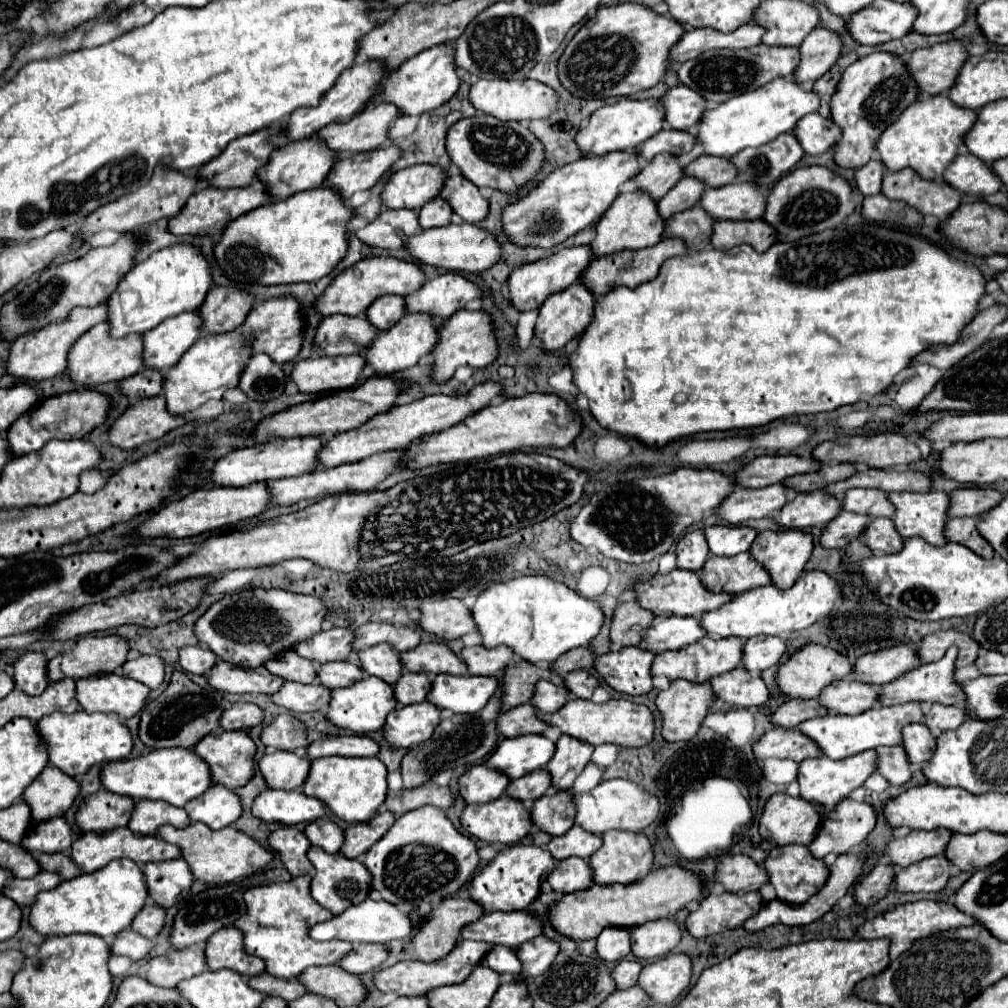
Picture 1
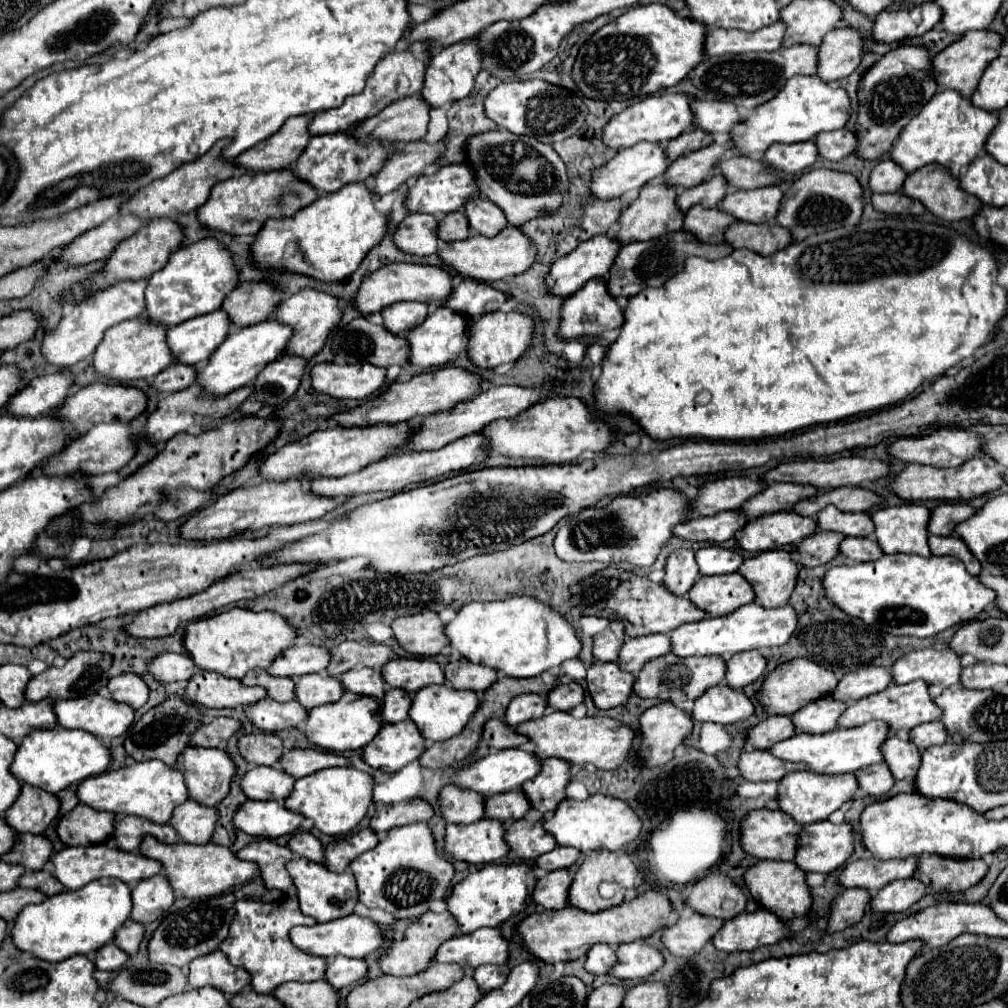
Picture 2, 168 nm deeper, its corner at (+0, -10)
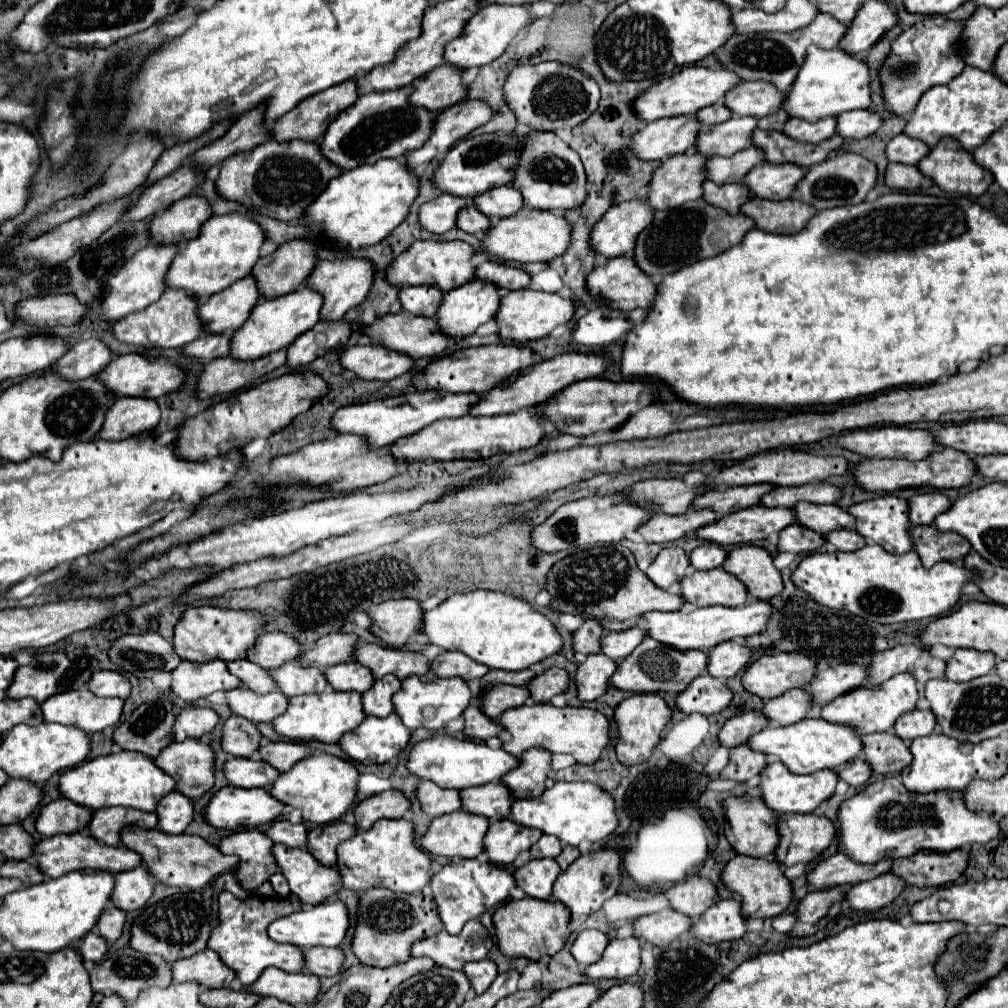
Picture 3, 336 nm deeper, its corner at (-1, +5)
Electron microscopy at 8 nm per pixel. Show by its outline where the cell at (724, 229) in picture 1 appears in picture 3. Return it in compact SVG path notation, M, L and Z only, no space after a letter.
M754 198L742 204L740 212L752 216L756 220L756 226L764 232L794 234L808 224L808 220L816 214L816 208L810 208L810 204L802 204L800 200L794 198L782 202Z

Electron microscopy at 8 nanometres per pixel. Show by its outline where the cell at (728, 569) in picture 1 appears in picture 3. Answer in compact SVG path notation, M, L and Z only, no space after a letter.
M714 568L708 572L694 570L680 580L680 596L686 604L702 606L742 606L746 600L746 586L742 586L736 576L728 574L724 568Z

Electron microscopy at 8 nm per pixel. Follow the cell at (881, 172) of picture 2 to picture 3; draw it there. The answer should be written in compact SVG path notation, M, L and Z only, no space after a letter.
M906 134L894 136L886 146L888 160L902 164L918 164L928 152L930 152L928 144L922 144L920 140L914 140Z

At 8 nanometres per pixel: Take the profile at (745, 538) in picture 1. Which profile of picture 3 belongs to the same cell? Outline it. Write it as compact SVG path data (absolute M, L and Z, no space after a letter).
M708 542L708 544L694 548L688 558L696 570L712 570L712 568L722 566L722 562L726 560L726 550L718 544Z

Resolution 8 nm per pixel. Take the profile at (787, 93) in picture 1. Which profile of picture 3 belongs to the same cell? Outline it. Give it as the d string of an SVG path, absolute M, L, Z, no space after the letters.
M812 44L808 48L808 58L800 68L792 88L786 94L784 110L790 116L806 118L808 122L816 122L824 116L838 116L848 110L870 108L870 70L862 58L844 52L842 48L824 50Z

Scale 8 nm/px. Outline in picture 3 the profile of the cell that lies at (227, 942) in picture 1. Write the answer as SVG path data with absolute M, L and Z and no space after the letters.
M204 950L186 960L176 960L172 964L174 982L198 982L206 988L228 988L234 982L234 972L222 964L218 954Z

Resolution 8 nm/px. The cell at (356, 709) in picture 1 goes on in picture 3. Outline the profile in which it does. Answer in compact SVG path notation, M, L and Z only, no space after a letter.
M328 690L322 694L306 694L306 696L290 698L286 712L274 718L272 726L280 736L288 740L298 740L298 742L318 740L318 742L334 744L342 738L344 732L358 728L358 724L362 724L364 718L366 716L362 712L362 696L358 692Z

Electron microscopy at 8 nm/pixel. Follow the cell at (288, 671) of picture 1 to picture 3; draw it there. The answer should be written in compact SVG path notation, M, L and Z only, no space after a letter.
M242 658L242 660L234 660L234 662L228 662L228 672L234 674L244 688L250 688L258 694L268 694L272 690L276 690L276 684L272 682L270 674L260 668L258 664L252 664L250 660Z

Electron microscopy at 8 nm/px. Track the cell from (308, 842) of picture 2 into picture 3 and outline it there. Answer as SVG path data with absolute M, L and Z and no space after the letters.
M278 820L266 830L266 836L270 836L274 844L284 844L290 848L304 848L308 830L304 828L304 824L292 824L288 820Z

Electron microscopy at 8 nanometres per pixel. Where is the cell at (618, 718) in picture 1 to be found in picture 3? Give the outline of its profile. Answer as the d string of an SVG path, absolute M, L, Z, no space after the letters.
M524 704L506 710L500 718L494 718L508 734L510 740L502 742L502 750L520 756L530 748L544 748L552 754L566 752L572 754L578 764L594 764L608 744L610 722L598 710L590 708L556 708L552 704Z

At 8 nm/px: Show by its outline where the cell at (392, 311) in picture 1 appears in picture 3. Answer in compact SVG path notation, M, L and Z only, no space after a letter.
M408 286L400 290L400 300L406 312L416 316L434 316L438 304L442 304L444 292L434 286Z

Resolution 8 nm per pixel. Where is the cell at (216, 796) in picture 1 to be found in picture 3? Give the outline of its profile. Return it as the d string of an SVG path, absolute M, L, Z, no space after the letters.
M174 790L158 802L156 814L158 814L158 830L166 834L182 834L186 826L192 822L194 808L186 796Z

